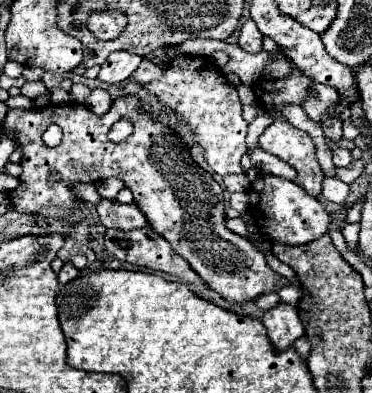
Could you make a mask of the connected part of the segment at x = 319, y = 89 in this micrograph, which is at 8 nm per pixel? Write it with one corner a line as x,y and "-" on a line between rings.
313,81
311,93
303,103
303,109
313,121
325,121
333,115
337,101
339,101
339,95
334,88

